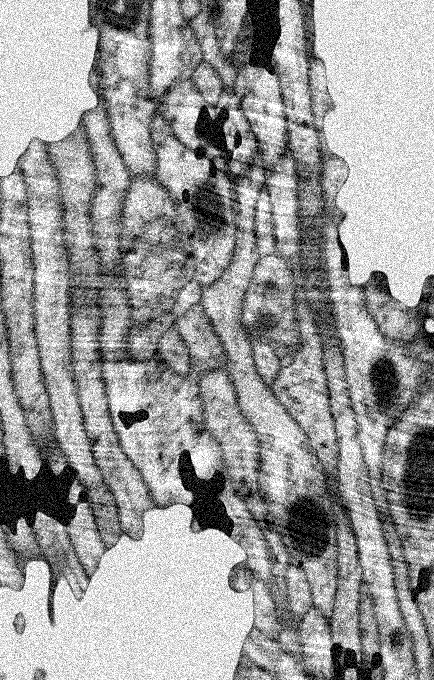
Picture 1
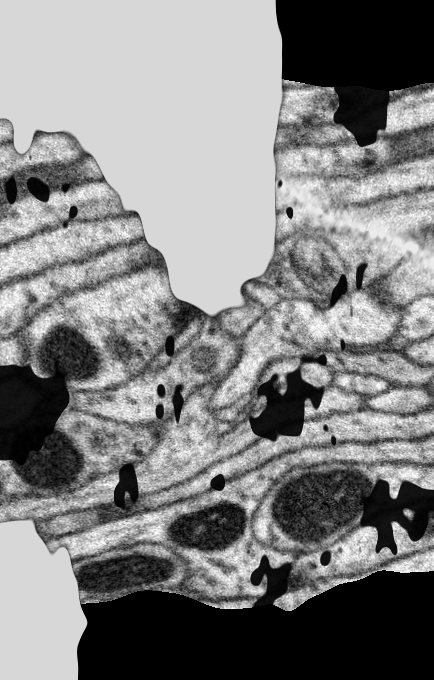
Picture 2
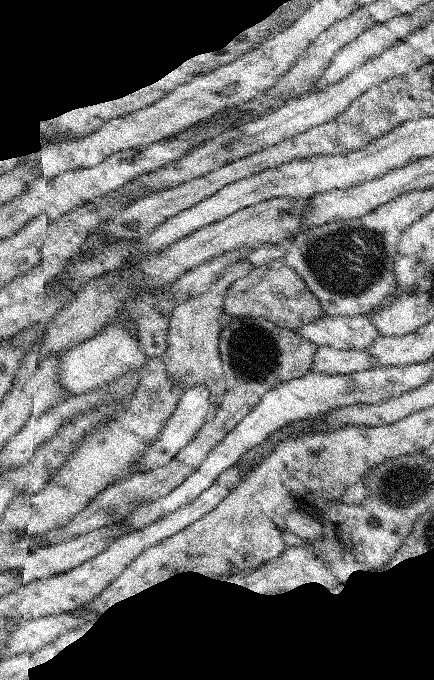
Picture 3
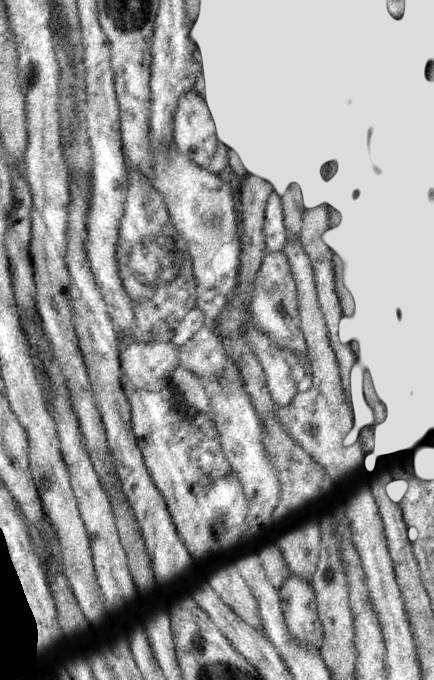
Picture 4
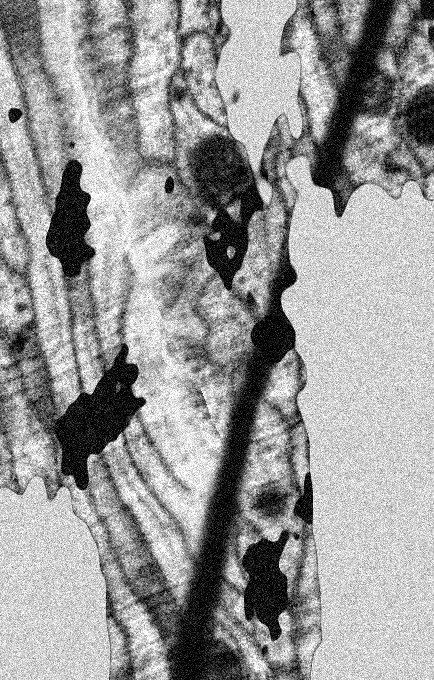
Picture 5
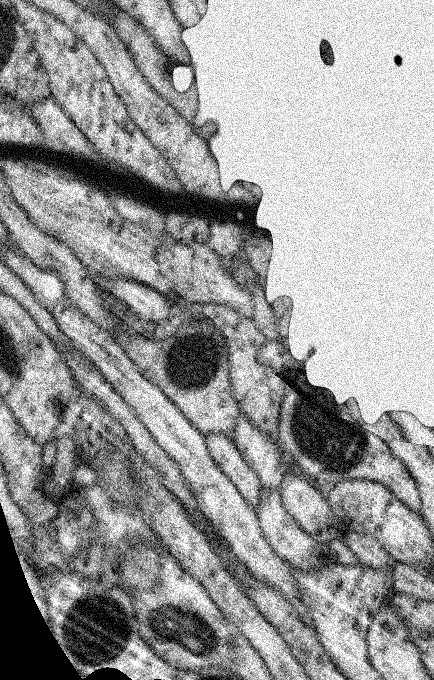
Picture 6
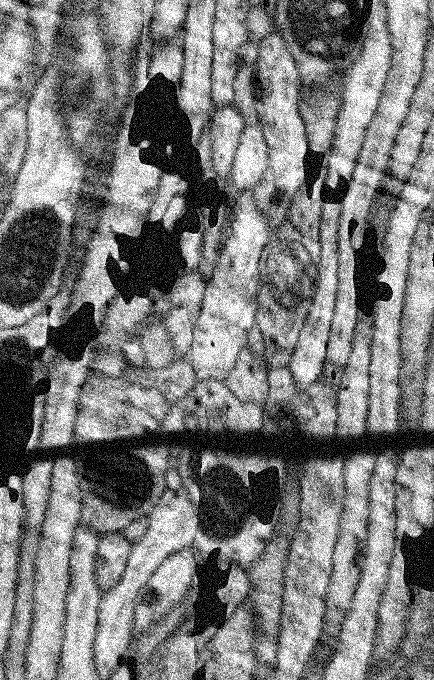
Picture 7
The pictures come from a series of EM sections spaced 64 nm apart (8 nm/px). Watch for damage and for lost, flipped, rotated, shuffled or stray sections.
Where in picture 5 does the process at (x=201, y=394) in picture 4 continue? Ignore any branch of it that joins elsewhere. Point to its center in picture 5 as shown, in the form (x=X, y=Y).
(x=182, y=321)

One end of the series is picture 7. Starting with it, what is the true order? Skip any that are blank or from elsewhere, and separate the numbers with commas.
7, 2, 4, 1, 5, 6, 3

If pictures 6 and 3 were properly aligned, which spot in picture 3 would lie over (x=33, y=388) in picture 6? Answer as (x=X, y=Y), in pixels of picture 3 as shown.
(x=234, y=542)

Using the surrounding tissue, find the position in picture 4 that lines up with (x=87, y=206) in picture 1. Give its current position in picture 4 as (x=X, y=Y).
(x=88, y=213)

